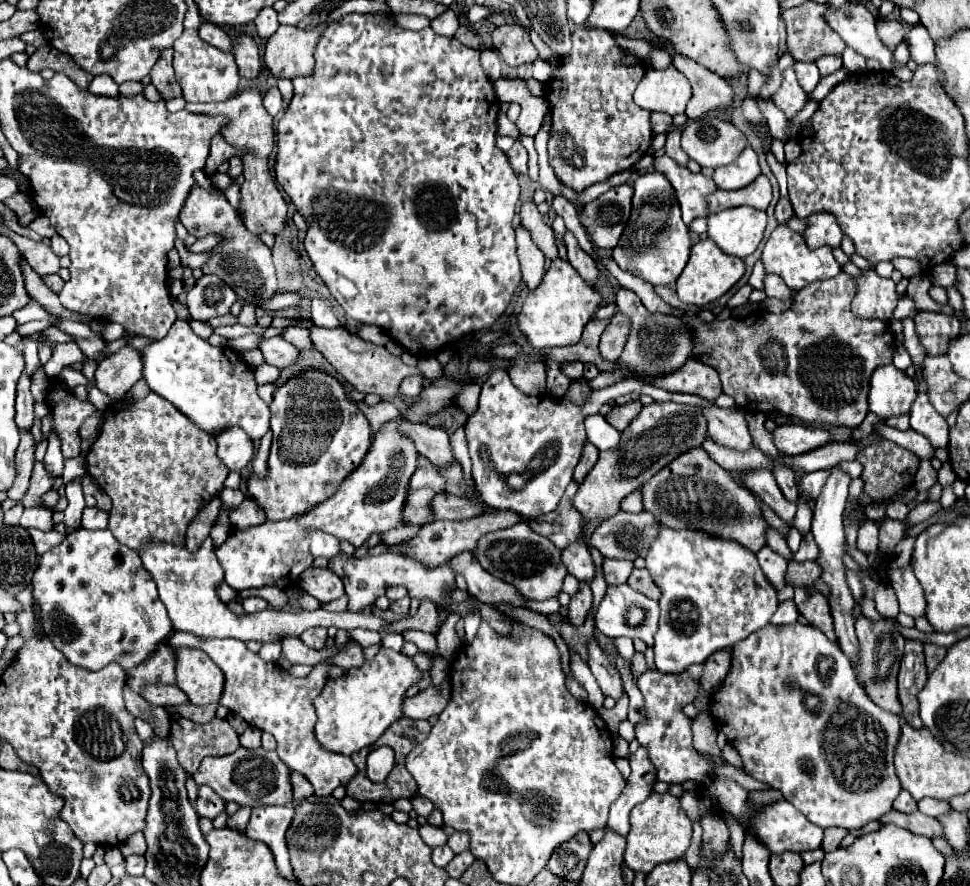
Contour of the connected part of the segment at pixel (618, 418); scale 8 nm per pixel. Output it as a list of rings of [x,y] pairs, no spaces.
[[[630,401],[624,405],[616,405],[612,411],[606,413],[606,421],[614,425],[616,431],[622,433],[622,429],[642,411],[642,403],[640,401]]]

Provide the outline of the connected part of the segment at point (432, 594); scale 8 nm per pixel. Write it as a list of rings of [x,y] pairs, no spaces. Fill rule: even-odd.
[[[338,553],[336,557],[332,557],[332,561],[328,563],[328,567],[342,577],[344,587],[346,587],[346,595],[348,595],[348,611],[360,611],[368,605],[374,603],[376,597],[384,595],[388,587],[392,585],[404,585],[410,593],[410,597],[416,599],[430,599],[436,605],[440,605],[442,601],[442,593],[446,587],[454,585],[454,573],[448,565],[440,565],[436,569],[424,569],[420,563],[416,561],[408,561],[408,557],[400,557],[400,553],[384,553],[384,555],[364,555],[364,559],[356,559],[354,555],[346,555],[346,553]]]

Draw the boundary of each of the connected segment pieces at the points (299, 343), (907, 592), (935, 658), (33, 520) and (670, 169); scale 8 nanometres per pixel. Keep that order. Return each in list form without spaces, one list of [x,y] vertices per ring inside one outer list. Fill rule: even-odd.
[[[288,327],[286,333],[282,335],[284,339],[288,339],[292,345],[296,345],[300,351],[310,351],[314,349],[310,333],[306,329],[298,329],[298,327]]]
[[[910,567],[894,571],[890,575],[890,585],[896,591],[896,597],[900,601],[900,611],[910,615],[910,617],[922,617],[924,609],[926,609],[926,599],[922,593],[920,583],[916,581],[914,573]]]
[[[924,645],[924,655],[926,655],[926,665],[928,665],[928,671],[932,673],[936,669],[936,665],[944,659],[946,655],[946,649],[944,647],[936,647],[936,645]]]
[[[28,507],[28,509],[24,509],[20,525],[24,529],[50,531],[54,527],[54,523],[52,523],[52,509],[48,509],[48,507]]]
[[[666,155],[654,163],[654,169],[664,173],[674,187],[686,225],[690,225],[696,217],[708,217],[706,197],[716,191],[716,183],[712,179],[706,179],[702,173],[688,171],[688,167],[678,165]]]

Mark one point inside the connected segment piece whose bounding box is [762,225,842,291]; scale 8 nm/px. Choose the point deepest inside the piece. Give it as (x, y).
(785, 254)

